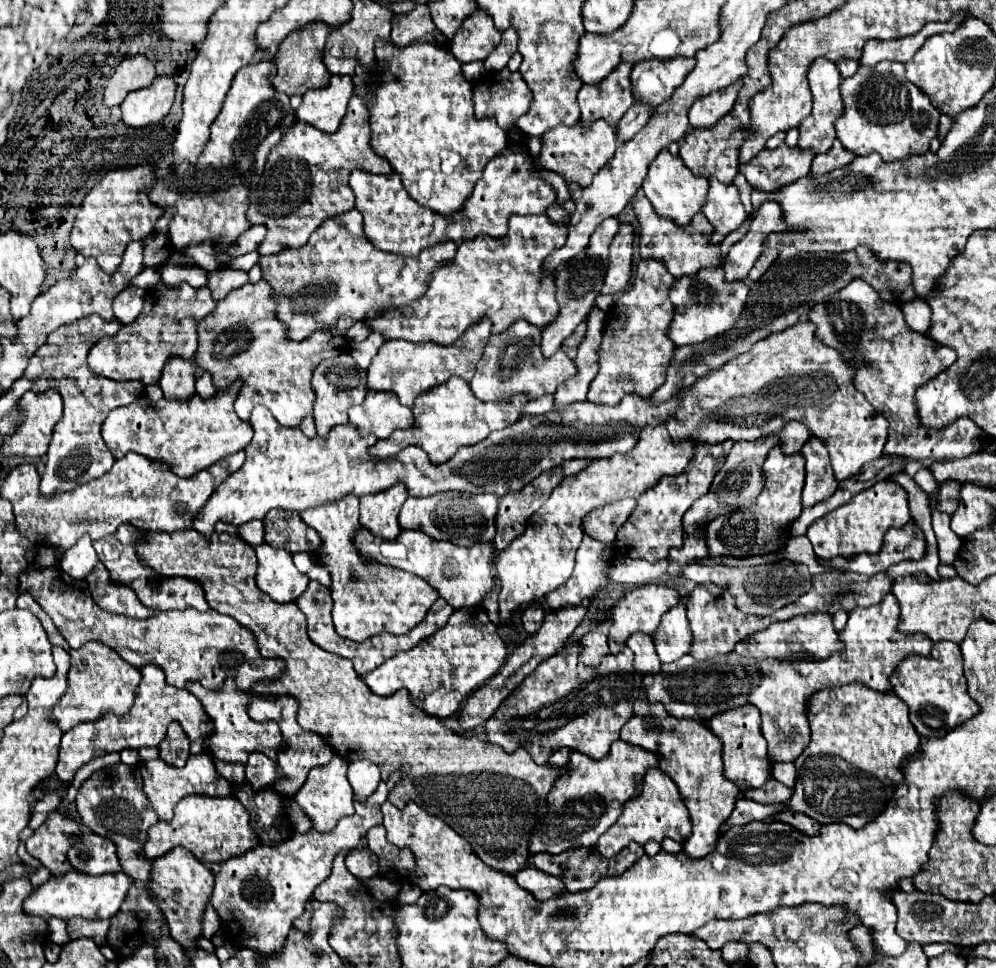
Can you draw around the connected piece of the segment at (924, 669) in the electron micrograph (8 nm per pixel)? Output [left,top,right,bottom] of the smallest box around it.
[893,641,979,737]

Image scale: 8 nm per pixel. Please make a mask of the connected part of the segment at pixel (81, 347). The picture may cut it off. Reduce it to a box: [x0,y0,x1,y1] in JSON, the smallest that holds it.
[41,315,145,495]

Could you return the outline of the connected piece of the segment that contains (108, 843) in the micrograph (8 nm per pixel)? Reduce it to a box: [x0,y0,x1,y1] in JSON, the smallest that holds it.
[69,831,121,875]

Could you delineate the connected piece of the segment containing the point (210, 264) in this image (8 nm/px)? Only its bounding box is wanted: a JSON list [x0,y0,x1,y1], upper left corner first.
[183,243,217,271]

